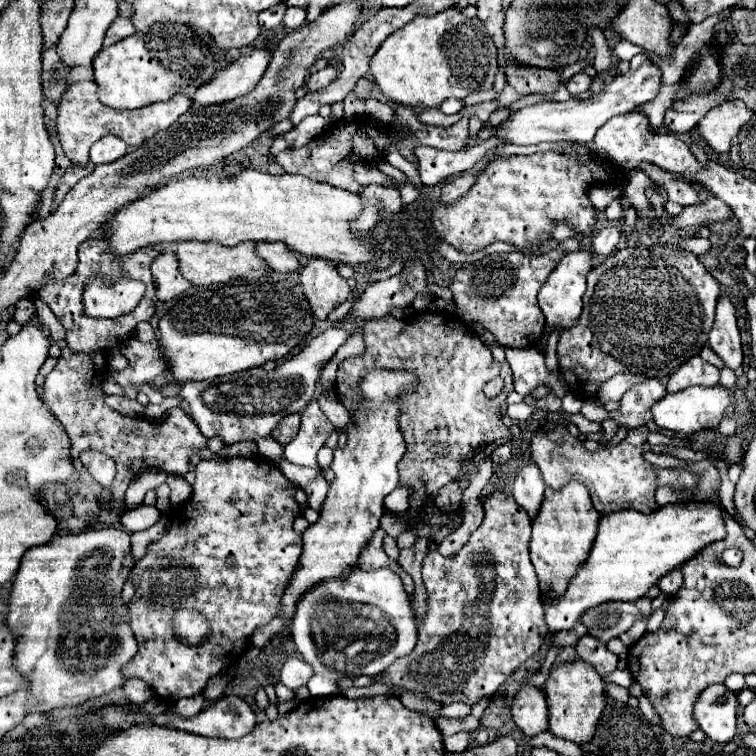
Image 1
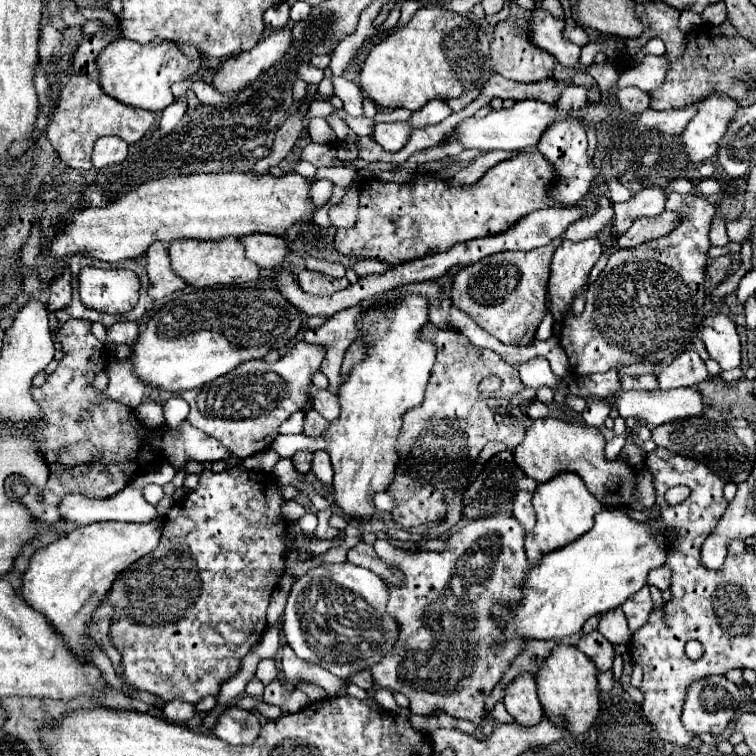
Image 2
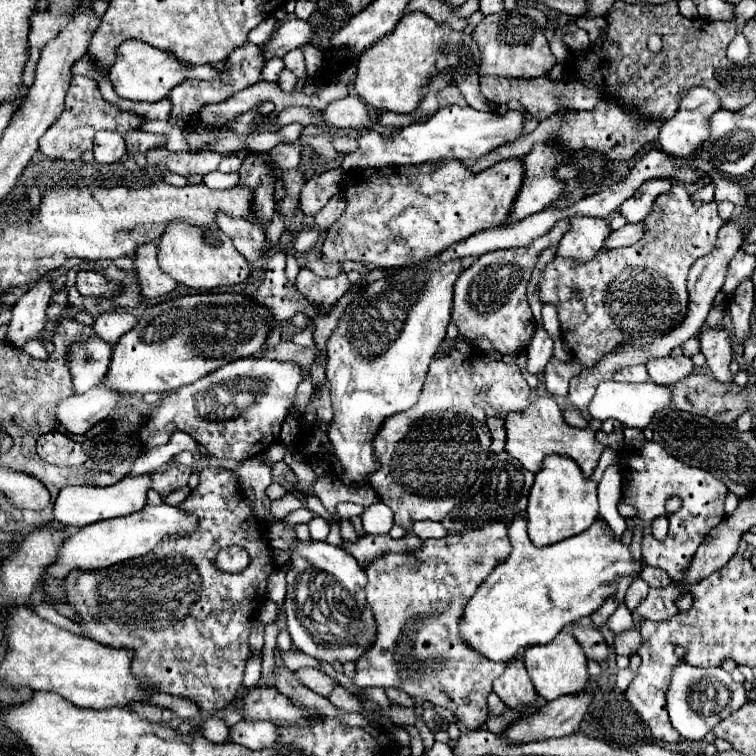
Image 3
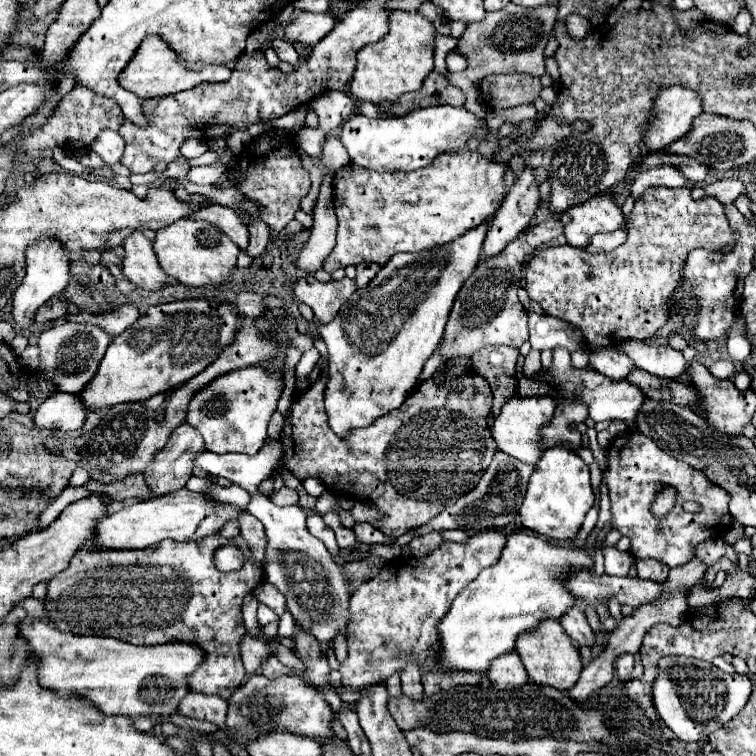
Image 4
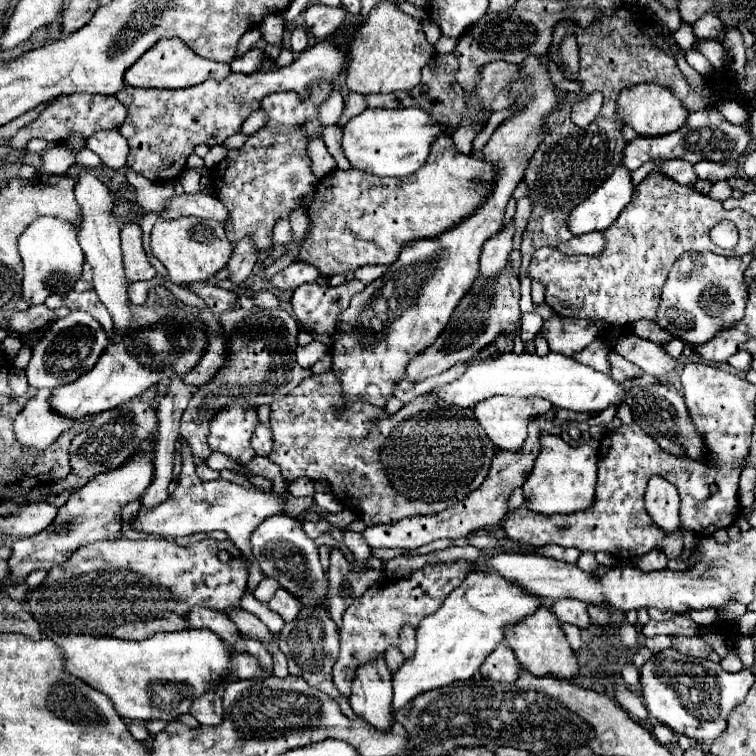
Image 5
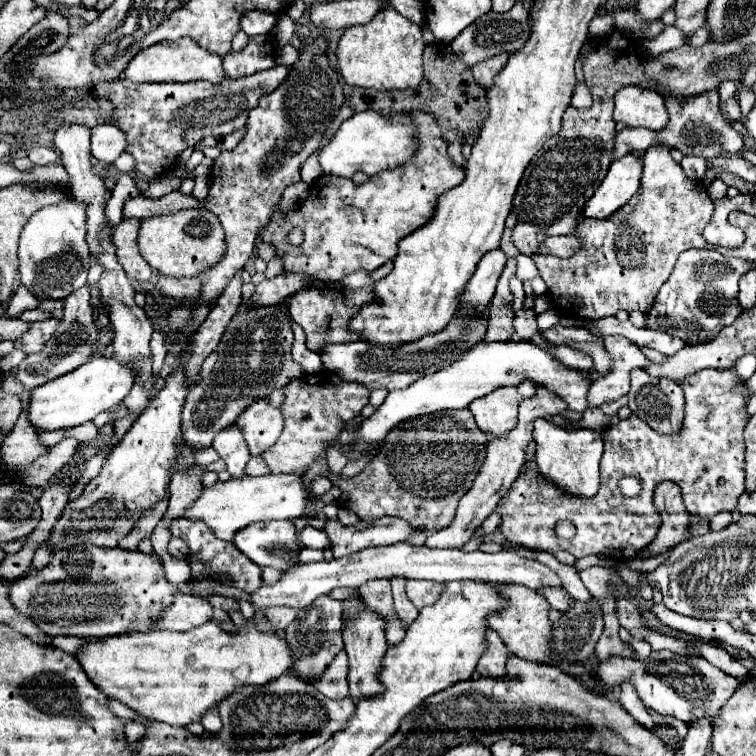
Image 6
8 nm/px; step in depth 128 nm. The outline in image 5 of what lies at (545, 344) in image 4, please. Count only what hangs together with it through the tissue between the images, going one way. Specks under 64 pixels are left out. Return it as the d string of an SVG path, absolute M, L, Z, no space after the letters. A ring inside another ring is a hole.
M522 278L522 298L520 298L520 308L522 312L532 312L534 304L530 300L530 278ZM554 314L544 320L540 334L546 338L552 352L572 356L596 340L600 330L594 320L572 320Z

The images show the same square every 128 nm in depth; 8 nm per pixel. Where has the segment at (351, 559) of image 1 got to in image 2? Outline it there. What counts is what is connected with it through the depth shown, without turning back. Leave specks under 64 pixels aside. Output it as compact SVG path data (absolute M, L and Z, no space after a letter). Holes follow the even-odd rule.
M410 294L404 302L398 304L382 304L374 306L364 314L358 328L362 338L368 344L368 356L364 362L352 368L352 374L346 382L342 382L338 398L342 404L342 414L338 420L332 422L330 430L326 432L324 440L328 442L328 454L334 468L334 482L332 482L332 498L334 506L342 510L342 514L356 522L366 522L374 518L374 494L386 492L394 480L396 464L398 464L398 444L396 438L400 434L402 416L422 404L426 382L430 378L430 370L436 360L436 348L432 342L420 340L420 328L428 322L428 302L418 296Z

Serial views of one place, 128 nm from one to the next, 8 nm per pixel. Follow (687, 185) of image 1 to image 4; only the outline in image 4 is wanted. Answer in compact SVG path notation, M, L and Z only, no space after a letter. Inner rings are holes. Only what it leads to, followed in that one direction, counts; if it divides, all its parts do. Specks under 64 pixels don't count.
M648 188L640 202L634 204L634 210L628 220L628 240L612 250L590 254L572 246L542 248L528 262L526 268L526 290L534 302L542 306L548 316L562 318L578 330L582 330L586 346L614 346L624 340L644 340L654 336L670 318L672 296L676 284L680 284L680 272L686 264L686 256L696 248L720 250L724 244L734 244L734 232L728 226L722 204L716 198L692 200L688 188Z

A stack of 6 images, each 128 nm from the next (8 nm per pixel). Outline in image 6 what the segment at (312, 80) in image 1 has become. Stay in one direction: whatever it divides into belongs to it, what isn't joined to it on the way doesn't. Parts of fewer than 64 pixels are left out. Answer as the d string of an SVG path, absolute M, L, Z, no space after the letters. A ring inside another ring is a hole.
M246 12L244 20L240 22L240 28L248 34L248 36L266 36L272 32L276 24L276 16L274 14L266 14L266 12Z

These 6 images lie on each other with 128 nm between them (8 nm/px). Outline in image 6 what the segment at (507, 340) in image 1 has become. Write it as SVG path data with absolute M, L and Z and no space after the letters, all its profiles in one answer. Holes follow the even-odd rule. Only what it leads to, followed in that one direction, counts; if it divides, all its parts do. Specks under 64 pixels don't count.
M468 308L460 310L450 324L432 336L424 336L424 340L418 340L416 344L404 344L404 348L394 348L392 352L382 348L372 348L364 342L350 342L350 344L328 344L318 354L322 358L322 364L336 372L342 380L356 380L364 384L368 390L386 388L386 390L400 390L414 384L418 378L434 374L442 368L448 368L448 364L454 364L460 358L460 352L464 354L468 348L476 346L484 340L488 328L488 314L476 314Z

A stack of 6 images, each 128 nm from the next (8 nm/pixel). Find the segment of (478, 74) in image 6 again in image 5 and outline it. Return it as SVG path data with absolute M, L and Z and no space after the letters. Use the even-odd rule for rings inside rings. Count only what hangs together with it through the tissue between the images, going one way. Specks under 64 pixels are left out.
M492 62L480 72L478 82L478 96L488 112L504 110L514 104L510 94L510 84L518 80L522 74L518 72L520 66L508 62Z

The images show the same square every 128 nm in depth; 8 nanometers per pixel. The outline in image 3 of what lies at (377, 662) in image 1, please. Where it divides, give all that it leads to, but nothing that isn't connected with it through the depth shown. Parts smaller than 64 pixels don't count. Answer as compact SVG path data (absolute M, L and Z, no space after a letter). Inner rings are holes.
M300 542L290 548L292 568L286 574L286 628L292 644L322 662L356 662L376 640L374 612L366 604L366 570L338 546L326 542Z

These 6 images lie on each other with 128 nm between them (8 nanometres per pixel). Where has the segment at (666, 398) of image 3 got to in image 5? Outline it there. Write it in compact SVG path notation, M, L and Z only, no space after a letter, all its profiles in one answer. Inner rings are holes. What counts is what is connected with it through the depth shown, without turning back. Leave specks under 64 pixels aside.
M550 352L546 356L538 354L498 354L494 358L486 360L472 360L468 362L468 370L462 378L456 382L436 388L434 398L446 400L452 406L462 408L474 408L474 404L496 396L496 394L508 394L508 396L540 396L552 402L556 408L566 408L574 412L588 412L588 414L600 414L610 406L620 406L624 402L626 390L622 384L612 380L608 374L596 372L594 368L588 368L570 356Z

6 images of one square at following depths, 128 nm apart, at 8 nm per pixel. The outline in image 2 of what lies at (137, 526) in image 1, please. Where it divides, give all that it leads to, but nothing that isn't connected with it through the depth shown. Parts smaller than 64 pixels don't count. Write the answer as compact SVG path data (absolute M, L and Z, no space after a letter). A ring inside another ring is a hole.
M162 462L162 464L158 464L156 470L150 470L150 472L142 474L142 476L138 476L138 478L132 480L122 492L118 492L116 496L112 496L112 498L108 498L108 500L90 500L90 498L80 496L80 494L68 494L68 496L62 500L62 504L60 504L60 512L62 512L64 520L70 520L70 522L74 522L74 524L78 524L78 526L102 522L102 520L134 522L134 524L154 522L154 520L160 520L162 516L158 514L158 510L156 510L152 504L148 504L148 502L144 500L142 490L144 490L144 486L150 484L150 482L164 482L164 484L168 484L168 482L174 478L174 474L176 474L176 470L174 470L170 464Z

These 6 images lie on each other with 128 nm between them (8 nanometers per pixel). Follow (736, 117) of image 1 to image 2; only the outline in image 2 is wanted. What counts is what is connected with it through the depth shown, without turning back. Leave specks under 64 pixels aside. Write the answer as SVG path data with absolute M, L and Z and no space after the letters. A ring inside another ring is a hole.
M720 94L698 102L696 118L690 120L686 130L680 134L684 150L692 162L702 162L716 154L716 148L720 146L738 108L736 100Z

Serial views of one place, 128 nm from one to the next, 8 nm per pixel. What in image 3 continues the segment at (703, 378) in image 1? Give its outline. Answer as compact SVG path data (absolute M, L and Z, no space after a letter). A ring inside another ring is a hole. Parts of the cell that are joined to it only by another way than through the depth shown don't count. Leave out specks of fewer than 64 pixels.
M666 356L666 358L650 360L650 362L646 364L646 368L648 368L650 380L652 380L654 384L668 386L668 384L674 384L674 382L690 376L692 370L694 370L694 362L692 362L692 358L688 358L688 356L678 356L678 358Z

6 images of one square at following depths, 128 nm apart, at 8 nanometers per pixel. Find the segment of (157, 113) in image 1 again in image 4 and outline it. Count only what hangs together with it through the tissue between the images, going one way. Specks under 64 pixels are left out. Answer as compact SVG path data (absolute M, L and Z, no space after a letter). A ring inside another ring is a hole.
M76 84L64 98L62 102L58 104L54 116L50 118L50 122L46 124L44 130L28 136L24 142L16 142L16 148L24 148L26 152L28 150L54 150L54 148L62 148L66 154L70 156L80 156L82 152L88 150L90 142L106 128L110 130L118 130L124 122L124 116L122 116L122 110L120 106L116 104L116 100L112 98L106 98L106 96L100 96L100 94L94 94L90 88L82 86L82 84Z

